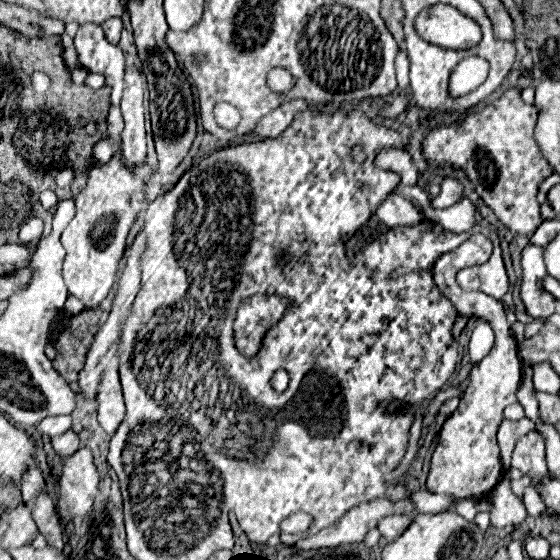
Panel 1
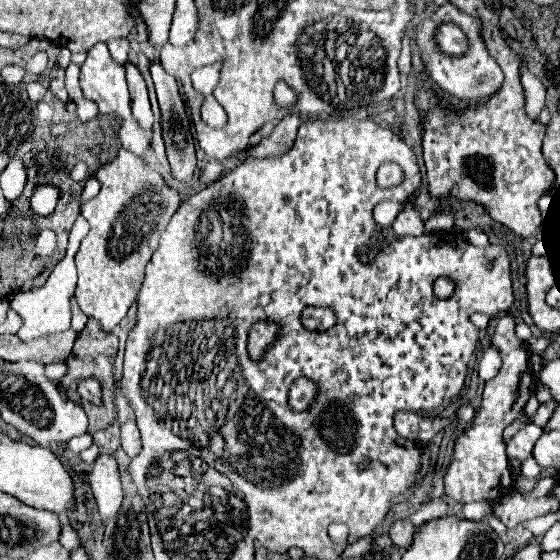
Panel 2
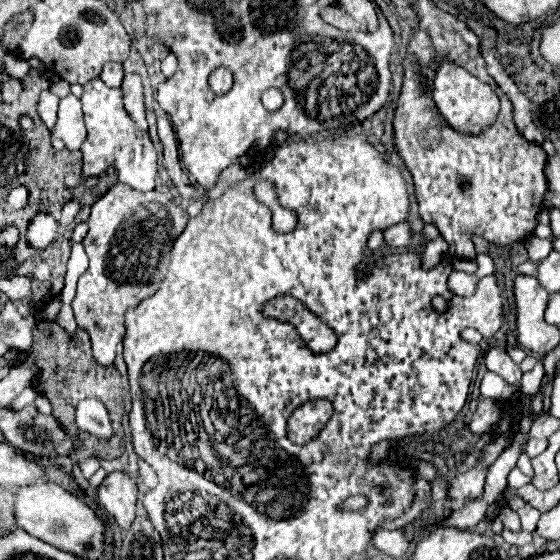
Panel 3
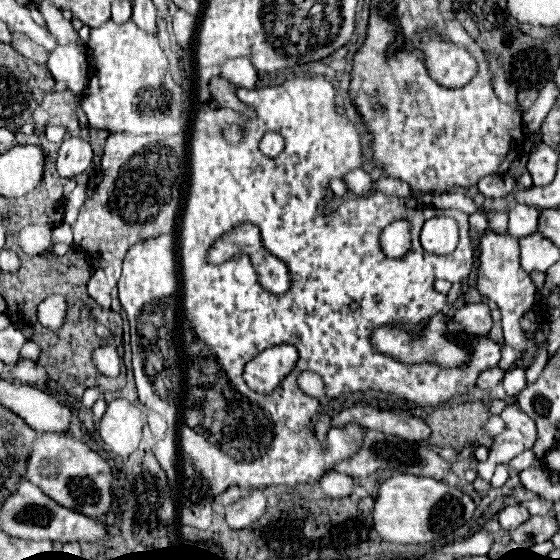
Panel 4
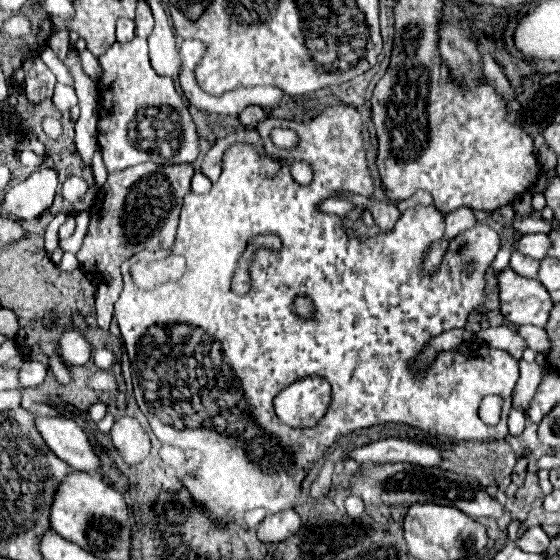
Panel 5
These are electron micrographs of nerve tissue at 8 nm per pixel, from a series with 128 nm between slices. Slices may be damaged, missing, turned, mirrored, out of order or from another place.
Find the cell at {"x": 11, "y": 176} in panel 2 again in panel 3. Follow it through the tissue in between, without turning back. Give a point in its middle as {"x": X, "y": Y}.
{"x": 18, "y": 199}

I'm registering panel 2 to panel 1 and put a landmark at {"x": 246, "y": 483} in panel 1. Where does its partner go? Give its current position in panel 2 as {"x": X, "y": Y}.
{"x": 264, "y": 502}

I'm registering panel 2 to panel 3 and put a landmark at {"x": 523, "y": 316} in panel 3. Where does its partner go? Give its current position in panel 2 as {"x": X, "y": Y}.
{"x": 523, "y": 297}

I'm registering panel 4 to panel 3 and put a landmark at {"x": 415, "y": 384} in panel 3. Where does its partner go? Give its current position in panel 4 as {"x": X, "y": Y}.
{"x": 381, "y": 332}

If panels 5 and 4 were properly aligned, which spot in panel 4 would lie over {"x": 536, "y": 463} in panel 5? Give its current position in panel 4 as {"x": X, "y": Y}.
{"x": 510, "y": 433}

